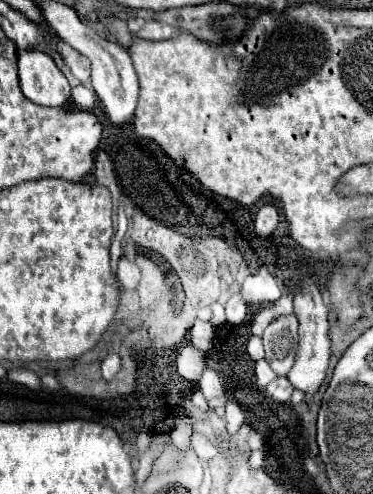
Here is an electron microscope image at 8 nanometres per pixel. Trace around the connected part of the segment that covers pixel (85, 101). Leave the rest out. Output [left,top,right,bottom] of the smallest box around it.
[72,85,94,109]

